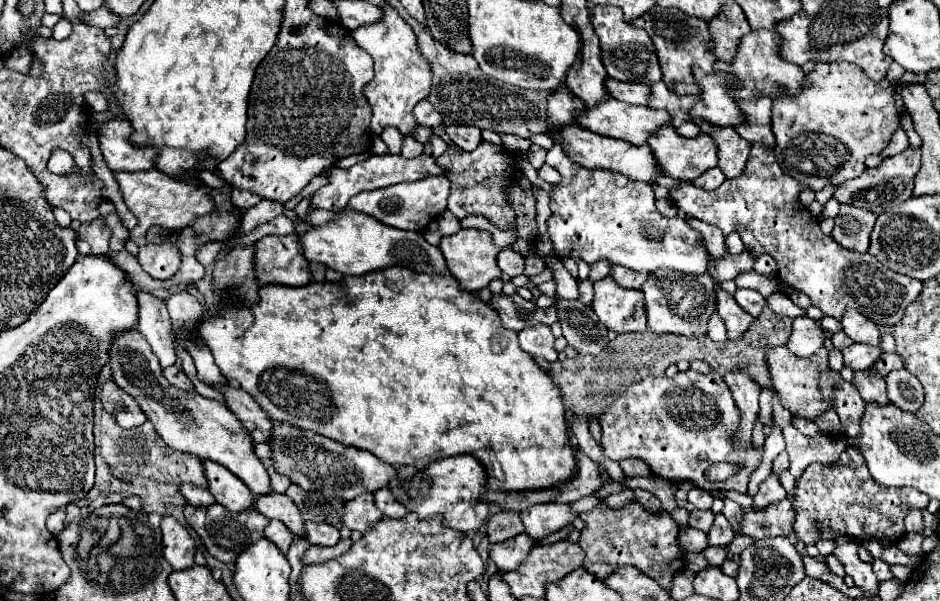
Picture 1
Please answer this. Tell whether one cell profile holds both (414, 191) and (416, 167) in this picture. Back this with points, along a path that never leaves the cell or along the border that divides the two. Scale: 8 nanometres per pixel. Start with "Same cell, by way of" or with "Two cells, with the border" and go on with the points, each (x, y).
Two cells, with the border (342, 213), (348, 201), (361, 192), (378, 190), (379, 188), (386, 188), (400, 183), (418, 182), (431, 176), (445, 175)

